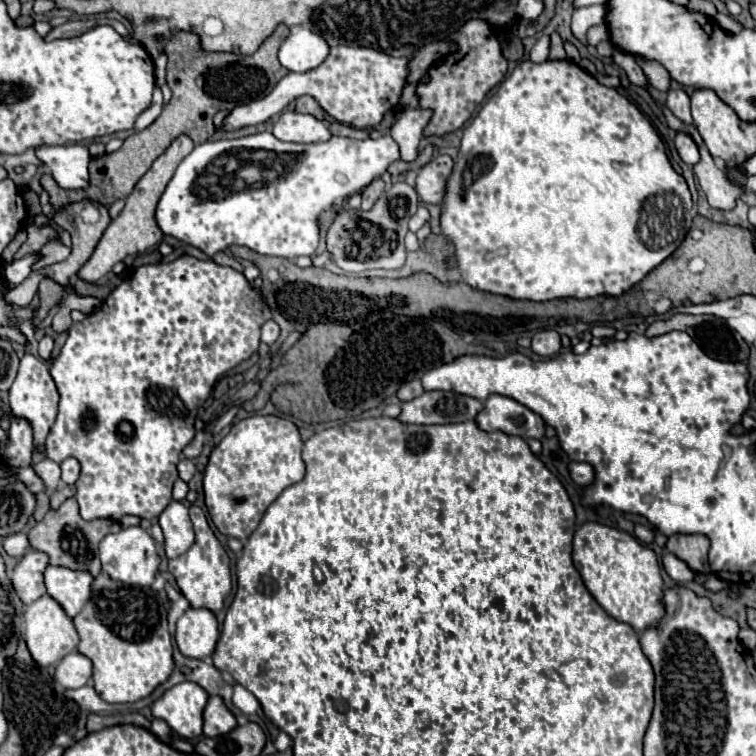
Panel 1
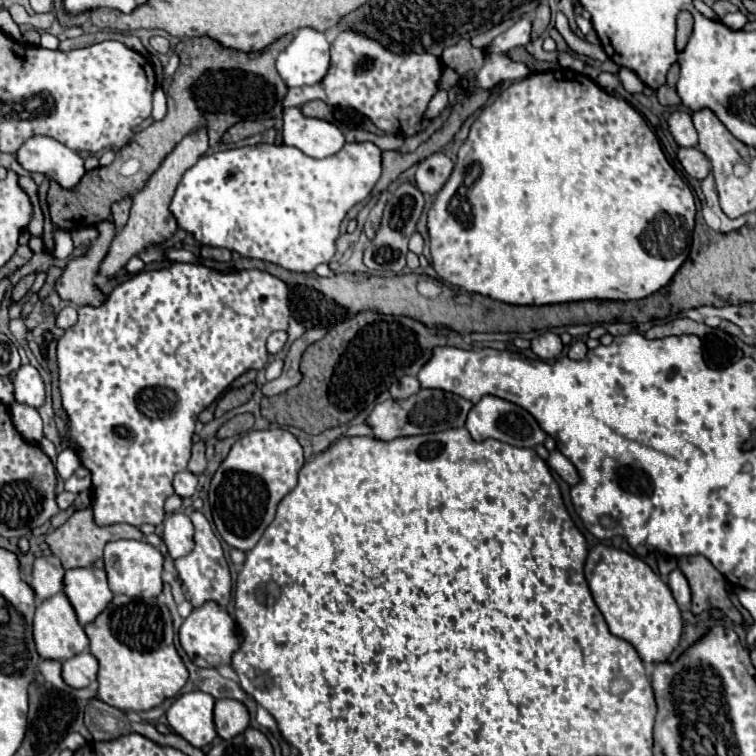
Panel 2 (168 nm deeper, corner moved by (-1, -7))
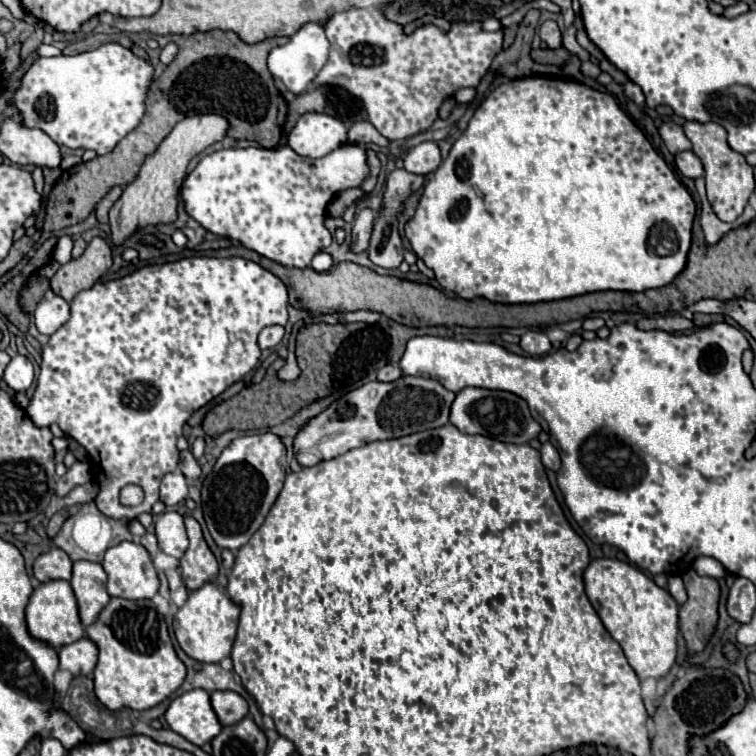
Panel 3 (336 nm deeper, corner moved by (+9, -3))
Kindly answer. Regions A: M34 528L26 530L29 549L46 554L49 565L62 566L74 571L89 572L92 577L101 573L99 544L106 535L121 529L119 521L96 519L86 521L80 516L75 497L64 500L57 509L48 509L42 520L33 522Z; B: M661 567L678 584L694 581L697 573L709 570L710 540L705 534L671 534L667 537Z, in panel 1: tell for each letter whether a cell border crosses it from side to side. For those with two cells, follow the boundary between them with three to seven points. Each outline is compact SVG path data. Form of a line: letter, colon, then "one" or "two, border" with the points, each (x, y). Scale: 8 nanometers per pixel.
A: one
B: two, border (665, 551), (672, 552), (696, 573)

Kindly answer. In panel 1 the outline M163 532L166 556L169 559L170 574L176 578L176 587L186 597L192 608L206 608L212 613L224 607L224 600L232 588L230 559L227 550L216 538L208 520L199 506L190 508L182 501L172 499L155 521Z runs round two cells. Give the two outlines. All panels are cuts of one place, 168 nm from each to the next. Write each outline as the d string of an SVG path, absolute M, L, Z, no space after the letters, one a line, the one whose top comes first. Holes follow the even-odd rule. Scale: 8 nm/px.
M172 499L155 521L163 532L166 556L174 559L194 545L195 533L189 508L182 501Z
M192 504L189 508L189 516L195 533L194 545L177 558L169 559L169 571L176 578L176 587L186 597L190 607L206 608L216 613L224 607L224 600L231 593L232 575L229 555L208 525L205 512L199 506Z

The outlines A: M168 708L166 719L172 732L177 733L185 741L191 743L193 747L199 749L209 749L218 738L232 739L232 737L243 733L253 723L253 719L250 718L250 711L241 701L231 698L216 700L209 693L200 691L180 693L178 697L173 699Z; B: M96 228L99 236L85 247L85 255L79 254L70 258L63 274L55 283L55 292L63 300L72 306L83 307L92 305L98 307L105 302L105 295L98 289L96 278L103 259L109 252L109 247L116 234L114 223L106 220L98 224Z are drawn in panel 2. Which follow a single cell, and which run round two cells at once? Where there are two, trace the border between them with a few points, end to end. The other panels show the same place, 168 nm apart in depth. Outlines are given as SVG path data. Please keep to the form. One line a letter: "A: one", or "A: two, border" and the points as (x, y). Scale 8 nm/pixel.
A: two, border (216, 700), (213, 706), (213, 722), (218, 737)
B: one

